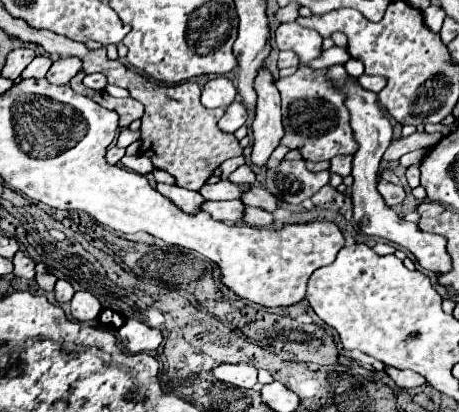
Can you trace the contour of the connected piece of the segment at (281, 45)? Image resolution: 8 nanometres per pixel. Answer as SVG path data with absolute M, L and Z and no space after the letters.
M281 24L275 30L275 42L279 50L291 50L299 56L299 66L309 66L311 60L319 58L323 48L321 42L323 38L315 30L301 28L299 24Z

